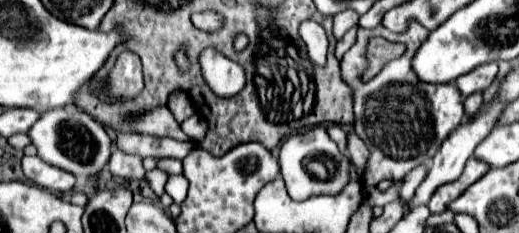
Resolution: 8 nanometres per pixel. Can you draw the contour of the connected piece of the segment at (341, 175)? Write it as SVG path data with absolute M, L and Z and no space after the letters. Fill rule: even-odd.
M315 127L303 135L293 135L289 137L283 145L281 145L281 153L279 153L279 165L281 165L281 173L285 179L285 187L289 191L289 195L293 199L305 201L313 195L337 195L347 183L349 183L349 159L347 155L343 155L339 151L339 147L335 145L335 141L329 139L325 127ZM313 165L325 165L325 177L319 179L315 173Z

